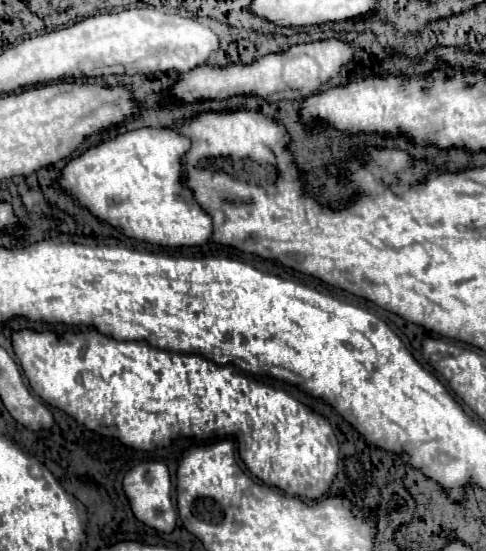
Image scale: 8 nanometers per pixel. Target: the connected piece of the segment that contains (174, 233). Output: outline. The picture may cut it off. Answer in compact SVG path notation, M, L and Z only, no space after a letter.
M174 125L134 129L72 159L56 185L74 193L98 219L108 221L132 239L162 247L206 245L212 237L212 217L194 199L182 167L182 157L190 145L190 137L182 135Z

